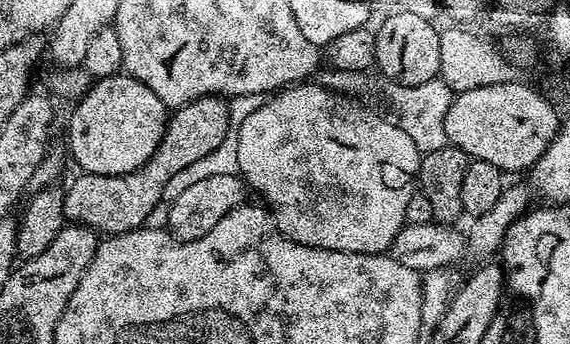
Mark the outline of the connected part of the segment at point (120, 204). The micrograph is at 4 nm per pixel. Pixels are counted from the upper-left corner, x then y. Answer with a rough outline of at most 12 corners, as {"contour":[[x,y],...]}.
{"contour":[[224,97],[168,115],[159,148],[126,174],[78,173],[66,219],[105,236],[142,229],[175,172],[215,152]]}

